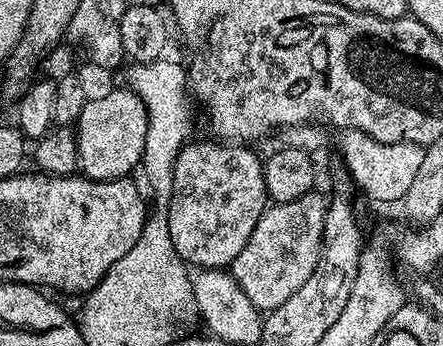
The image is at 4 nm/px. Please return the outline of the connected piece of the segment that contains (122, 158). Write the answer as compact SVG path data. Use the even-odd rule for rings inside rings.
M131 89L111 90L99 99L89 100L81 112L77 125L74 127L79 153L79 170L82 177L92 178L94 182L112 182L115 178L126 178L143 161L147 130L147 112L145 104Z

